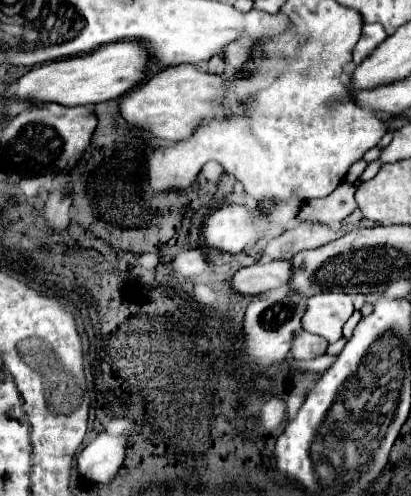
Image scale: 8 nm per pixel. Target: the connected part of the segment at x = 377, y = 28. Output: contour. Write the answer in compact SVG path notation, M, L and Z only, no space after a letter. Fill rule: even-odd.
M368 25L368 27L364 27L360 41L356 43L356 47L352 51L354 65L362 63L384 39L386 39L386 31L382 29L382 25Z

